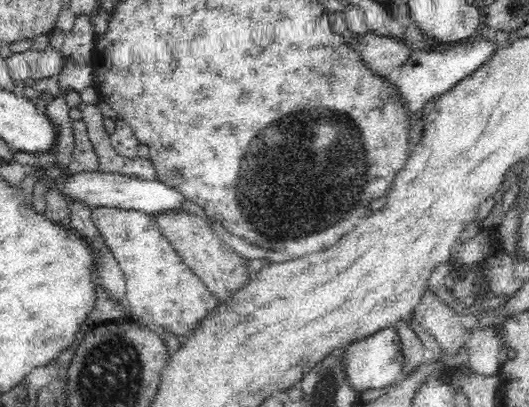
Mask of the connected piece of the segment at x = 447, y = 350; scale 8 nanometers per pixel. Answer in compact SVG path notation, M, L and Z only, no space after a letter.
M424 291L413 310L413 315L417 323L433 335L443 353L449 358L468 342L467 330L461 322L463 316L439 299L436 291Z

